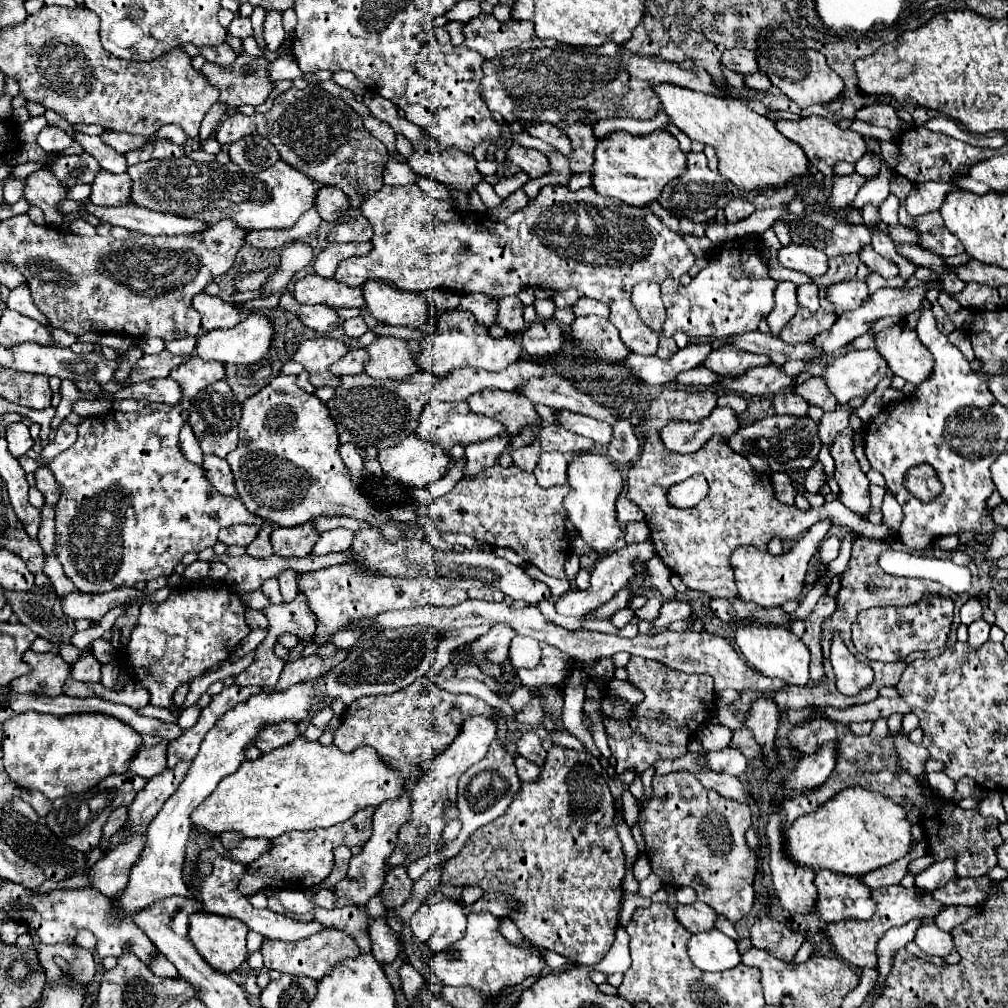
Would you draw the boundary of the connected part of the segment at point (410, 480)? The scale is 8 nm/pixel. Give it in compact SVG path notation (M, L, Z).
M408 435L398 445L382 449L378 461L382 471L398 479L402 485L422 487L446 475L452 455L440 445L422 441L418 435Z

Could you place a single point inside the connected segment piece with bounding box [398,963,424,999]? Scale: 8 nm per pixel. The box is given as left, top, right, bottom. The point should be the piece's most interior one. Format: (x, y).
(411, 980)

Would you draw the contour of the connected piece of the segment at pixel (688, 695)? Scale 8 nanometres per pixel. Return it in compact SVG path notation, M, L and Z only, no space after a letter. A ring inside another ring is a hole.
M632 657L628 663L630 683L640 687L646 699L636 705L636 717L620 723L606 717L604 725L608 731L608 745L612 757L618 763L618 775L634 769L638 775L652 767L658 759L680 759L688 753L690 735L698 731L702 721L710 713L710 703L714 703L712 679L706 675L686 675L674 669L666 669L658 661Z

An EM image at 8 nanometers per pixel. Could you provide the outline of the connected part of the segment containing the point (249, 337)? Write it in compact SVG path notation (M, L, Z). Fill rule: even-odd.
M252 313L230 329L214 329L200 335L196 341L196 355L202 357L204 361L220 361L224 365L226 363L252 365L252 363L258 363L268 353L272 337L274 337L274 329L272 329L270 319L266 319L264 315Z

